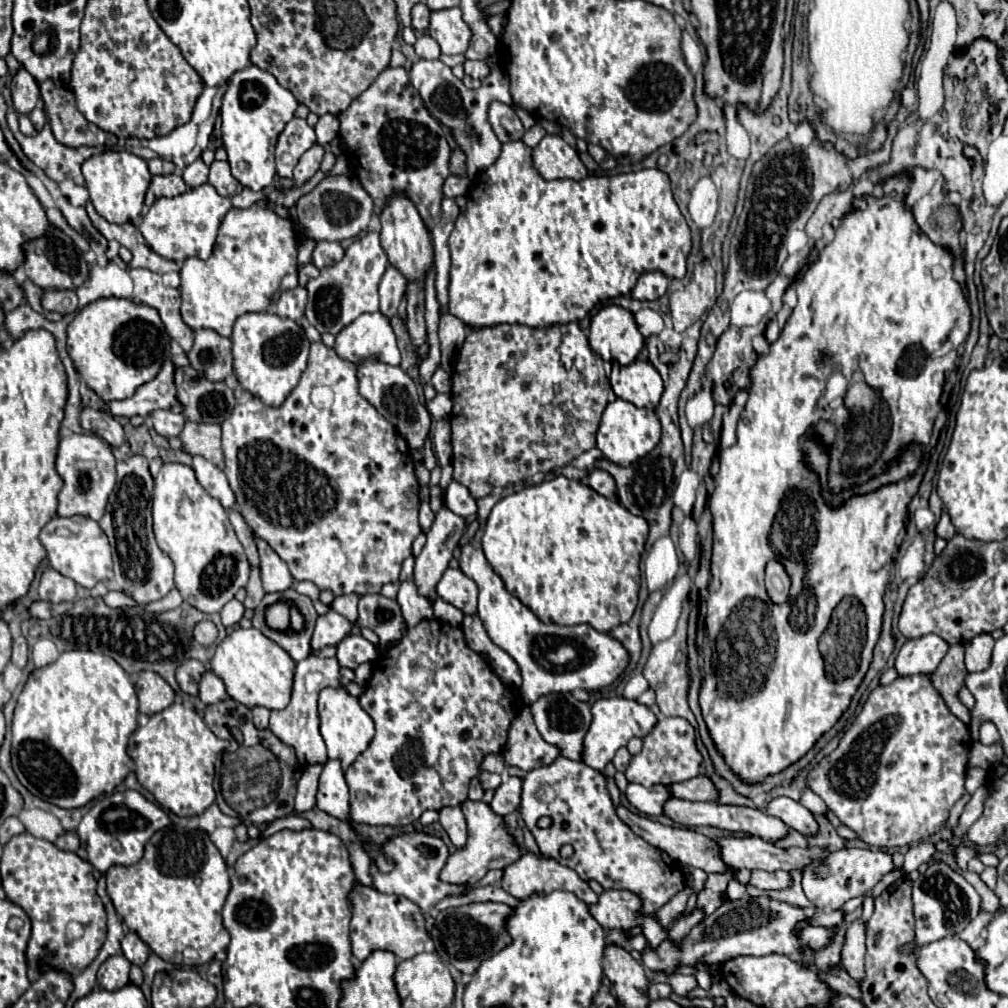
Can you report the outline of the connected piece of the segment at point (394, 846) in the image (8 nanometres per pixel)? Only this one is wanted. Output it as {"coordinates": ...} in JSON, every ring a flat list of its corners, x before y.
{"coordinates":[[417,832,417,834,403,834,403,836,395,836,389,842,383,844,385,854,393,860,395,868,389,874,381,874,373,864,371,864,371,876,375,882,375,888,379,892,385,894,401,894,405,898,409,898,411,902,415,902,421,910,431,910,441,898,449,896,449,894,461,894,467,890,467,884,461,886,451,886,439,880,439,870,443,868,449,852,447,846,443,844,443,840]]}

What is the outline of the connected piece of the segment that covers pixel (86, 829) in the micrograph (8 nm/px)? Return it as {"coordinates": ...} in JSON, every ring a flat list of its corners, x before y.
{"coordinates":[[125,790,99,798,91,806,91,810,83,816,77,834,81,838,83,848,87,850,87,860,101,874,105,874,115,864,129,866,139,862,143,856,145,842,167,824,169,824,169,816,157,804,145,800,137,790]]}

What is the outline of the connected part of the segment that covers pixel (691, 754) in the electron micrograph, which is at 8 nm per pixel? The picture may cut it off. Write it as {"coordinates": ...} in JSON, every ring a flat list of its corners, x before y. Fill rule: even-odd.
{"coordinates":[[657,705,652,706,651,709,657,716,657,724,651,730,651,734,645,736,643,750,631,758,631,764,625,770,627,780,629,782,639,782,643,786,653,786,653,784,683,782,683,780,699,776,701,774,699,772,701,754,695,748,693,726,685,718,664,716]]}

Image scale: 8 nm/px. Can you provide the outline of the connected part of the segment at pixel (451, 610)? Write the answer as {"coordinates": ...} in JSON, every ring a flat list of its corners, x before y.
{"coordinates":[[437,598,433,602,434,617,451,624,452,626,459,626,463,622,464,614,459,612,459,609,453,605,445,602,441,598]]}

